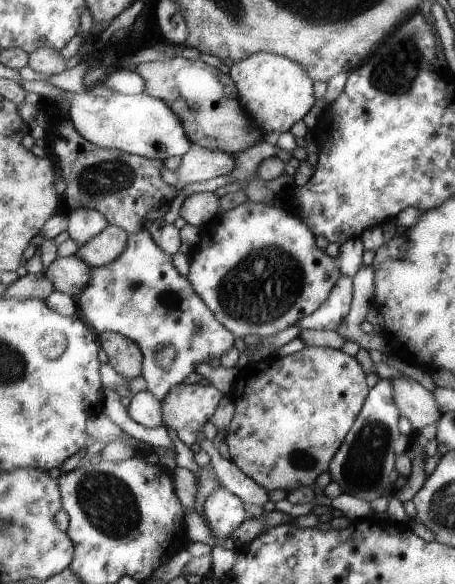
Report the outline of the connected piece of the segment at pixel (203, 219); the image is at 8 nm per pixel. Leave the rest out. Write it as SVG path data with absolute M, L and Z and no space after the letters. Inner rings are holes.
M212 191L193 193L183 201L179 215L190 225L207 231L220 214L219 199Z

